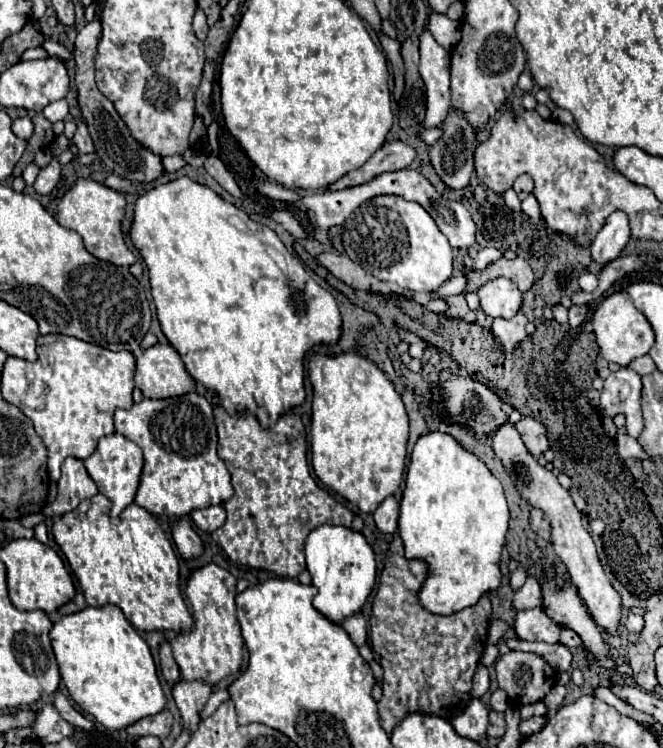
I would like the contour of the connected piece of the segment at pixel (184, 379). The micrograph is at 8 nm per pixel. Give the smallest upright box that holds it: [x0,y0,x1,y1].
[136,343,196,399]

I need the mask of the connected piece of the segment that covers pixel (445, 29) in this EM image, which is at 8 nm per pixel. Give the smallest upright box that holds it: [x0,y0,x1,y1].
[428,13,460,51]

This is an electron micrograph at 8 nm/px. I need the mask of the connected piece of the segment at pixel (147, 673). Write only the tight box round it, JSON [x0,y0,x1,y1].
[50,605,166,729]

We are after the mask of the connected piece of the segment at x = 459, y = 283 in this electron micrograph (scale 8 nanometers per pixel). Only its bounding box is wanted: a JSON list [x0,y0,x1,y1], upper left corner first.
[436,275,468,297]

